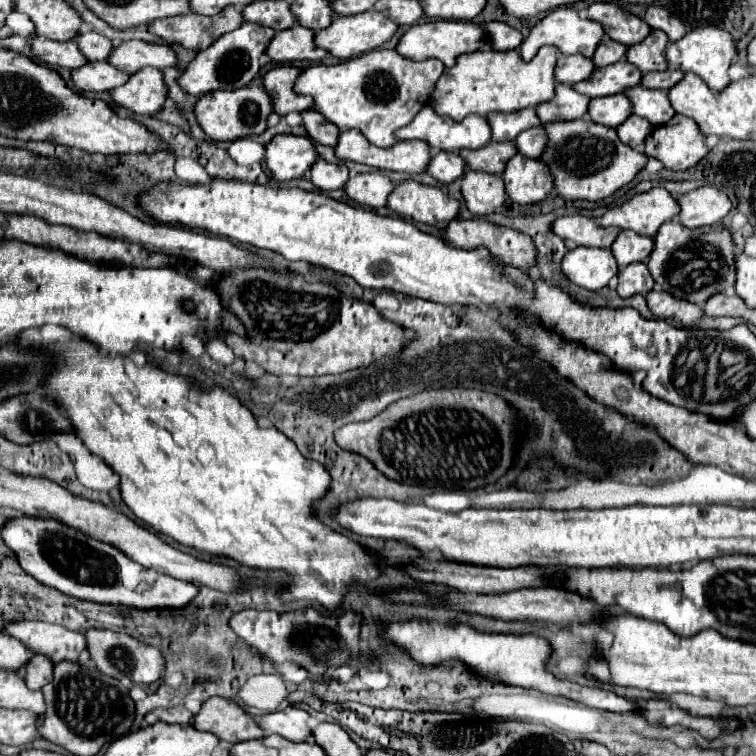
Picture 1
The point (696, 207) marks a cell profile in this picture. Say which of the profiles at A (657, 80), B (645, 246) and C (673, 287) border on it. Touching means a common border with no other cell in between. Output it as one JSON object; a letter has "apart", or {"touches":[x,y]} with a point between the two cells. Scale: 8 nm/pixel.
{"A":"apart","B":"apart","C":{"touches":[697,227]}}

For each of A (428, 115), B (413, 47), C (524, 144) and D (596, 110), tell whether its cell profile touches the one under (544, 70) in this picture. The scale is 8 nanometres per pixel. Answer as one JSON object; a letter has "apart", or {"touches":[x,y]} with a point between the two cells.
{"A":{"touches":[454,118]},"B":{"touches":[458,57]},"C":"apart","D":"apart"}

